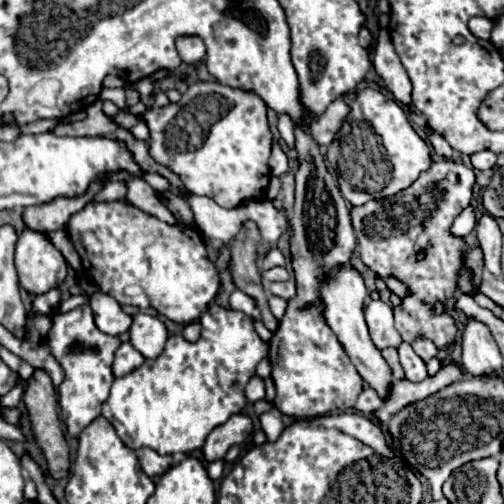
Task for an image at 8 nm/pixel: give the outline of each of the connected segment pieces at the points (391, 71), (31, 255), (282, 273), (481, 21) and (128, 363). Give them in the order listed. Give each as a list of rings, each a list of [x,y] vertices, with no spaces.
[[[382,28],[380,36],[378,36],[374,68],[376,68],[378,76],[384,80],[386,90],[392,92],[394,100],[398,100],[404,106],[412,106],[412,84],[410,84],[410,78],[408,78],[398,54],[394,52],[394,46],[392,46],[392,40],[390,40],[390,34],[386,28]]]
[[[26,228],[16,242],[16,270],[30,294],[44,294],[64,282],[68,264],[46,232]]]
[[[272,268],[264,272],[264,278],[270,282],[284,282],[284,280],[290,280],[290,272],[286,268]]]
[[[470,18],[468,28],[470,28],[470,32],[472,32],[476,38],[488,40],[488,38],[490,38],[490,30],[492,30],[492,20],[490,20],[490,18]]]
[[[122,342],[120,348],[116,350],[112,372],[114,372],[114,376],[124,376],[124,374],[132,372],[134,368],[138,368],[142,362],[144,362],[144,356],[138,350],[134,350],[130,342]]]

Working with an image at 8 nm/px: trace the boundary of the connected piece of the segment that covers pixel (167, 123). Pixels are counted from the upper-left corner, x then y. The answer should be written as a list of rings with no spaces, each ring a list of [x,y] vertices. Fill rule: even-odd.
[[[198,80],[188,86],[180,102],[144,112],[150,128],[150,154],[156,162],[174,170],[188,192],[208,196],[222,208],[236,208],[244,200],[264,196],[262,190],[266,190],[270,180],[268,160],[274,134],[270,132],[266,110],[266,102],[252,90]],[[198,116],[224,118],[212,124],[208,138],[198,150],[190,150],[190,132],[198,132]]]

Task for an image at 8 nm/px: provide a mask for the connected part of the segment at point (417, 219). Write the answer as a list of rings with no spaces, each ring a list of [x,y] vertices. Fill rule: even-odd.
[[[442,160],[420,174],[420,178],[406,190],[392,198],[370,200],[364,206],[352,208],[352,226],[358,238],[358,250],[362,262],[374,270],[380,278],[394,276],[406,282],[412,296],[402,300],[402,308],[394,308],[396,330],[404,342],[412,342],[418,336],[430,338],[436,346],[446,346],[456,336],[454,318],[448,314],[434,314],[432,302],[448,300],[458,288],[458,270],[462,266],[462,238],[448,234],[454,218],[470,204],[474,186],[474,170],[462,162]],[[426,250],[426,258],[416,262],[416,252]]]

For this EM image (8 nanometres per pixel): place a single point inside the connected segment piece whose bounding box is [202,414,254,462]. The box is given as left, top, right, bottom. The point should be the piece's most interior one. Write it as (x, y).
(236, 431)

